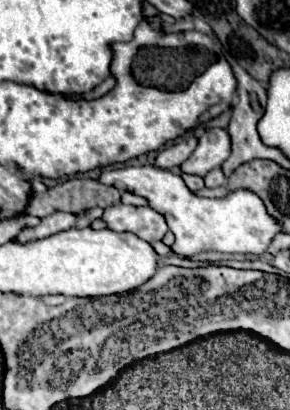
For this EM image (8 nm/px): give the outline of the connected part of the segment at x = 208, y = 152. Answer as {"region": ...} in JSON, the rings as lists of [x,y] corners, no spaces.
{"region":[[[209,128],[199,138],[199,146],[189,156],[189,160],[181,164],[181,172],[205,176],[209,170],[221,166],[227,160],[229,152],[231,152],[231,144],[229,144],[227,130]]]}

